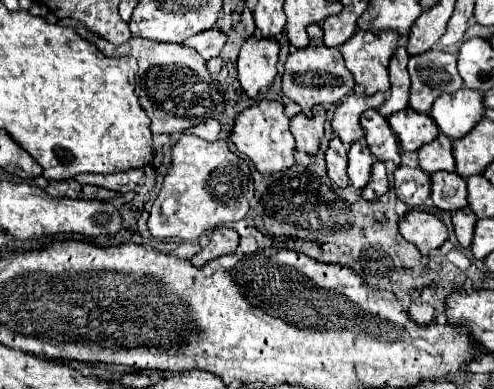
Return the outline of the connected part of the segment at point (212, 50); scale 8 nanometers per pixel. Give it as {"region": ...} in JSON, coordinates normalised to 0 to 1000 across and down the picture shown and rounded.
{"region":[[[425,72],[417,82],[405,82],[405,87],[372,103],[372,118],[393,123],[413,154],[445,144],[445,129],[453,123],[453,113],[457,113],[457,87],[445,82],[441,72]]]}

